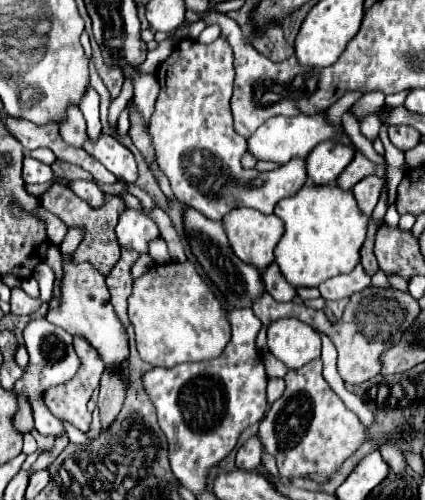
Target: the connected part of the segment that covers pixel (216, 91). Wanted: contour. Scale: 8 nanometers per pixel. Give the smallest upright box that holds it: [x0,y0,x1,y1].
[148,36,306,220]

